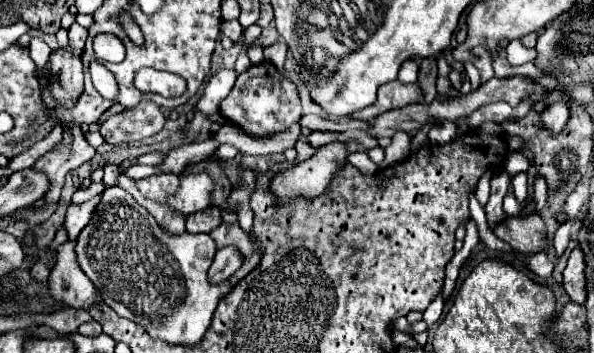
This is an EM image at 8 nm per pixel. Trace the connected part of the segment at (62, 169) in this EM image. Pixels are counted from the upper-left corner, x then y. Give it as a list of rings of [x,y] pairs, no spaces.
[[[78,126],[74,128],[64,128],[64,140],[62,144],[58,144],[52,152],[44,154],[42,158],[38,158],[34,162],[34,168],[38,168],[40,172],[44,172],[50,180],[50,192],[44,198],[44,204],[56,204],[64,186],[64,176],[82,166],[84,162],[92,160],[96,154],[96,150],[86,142],[84,134],[80,132]]]

